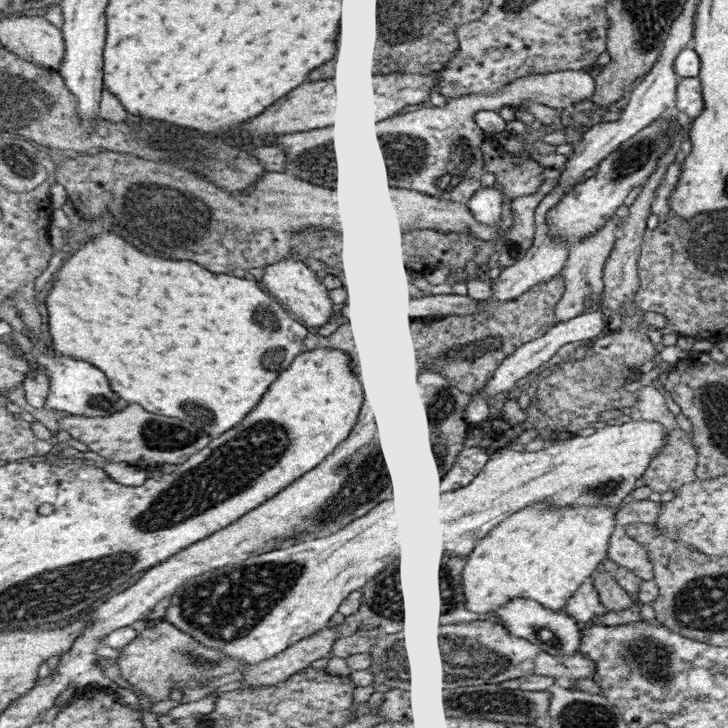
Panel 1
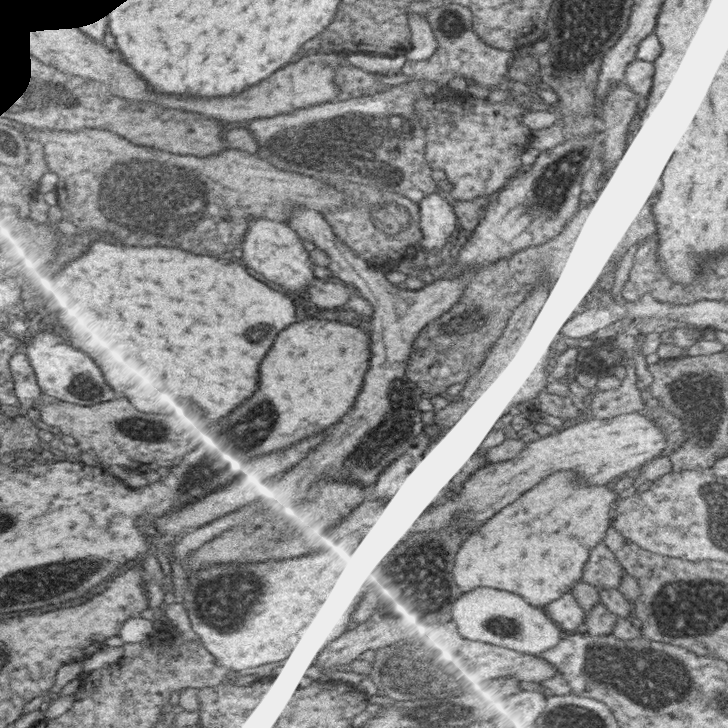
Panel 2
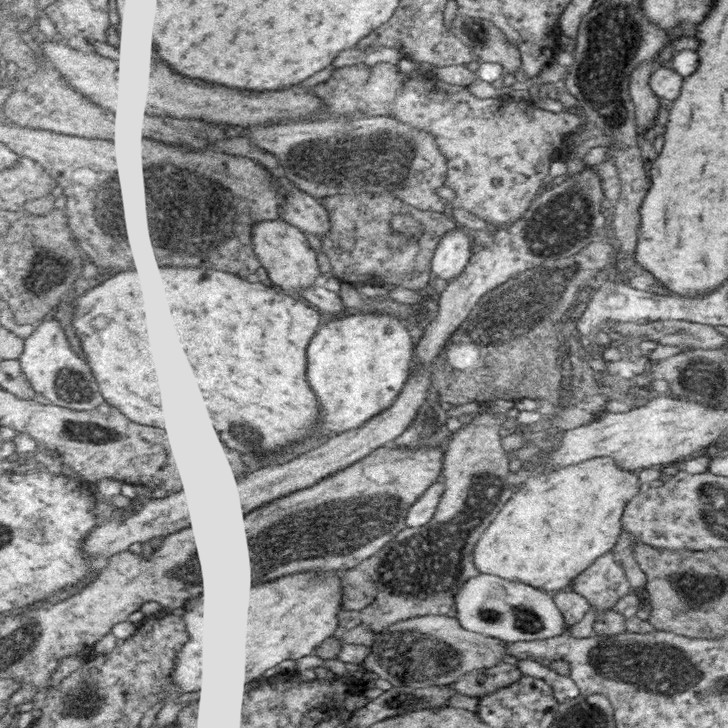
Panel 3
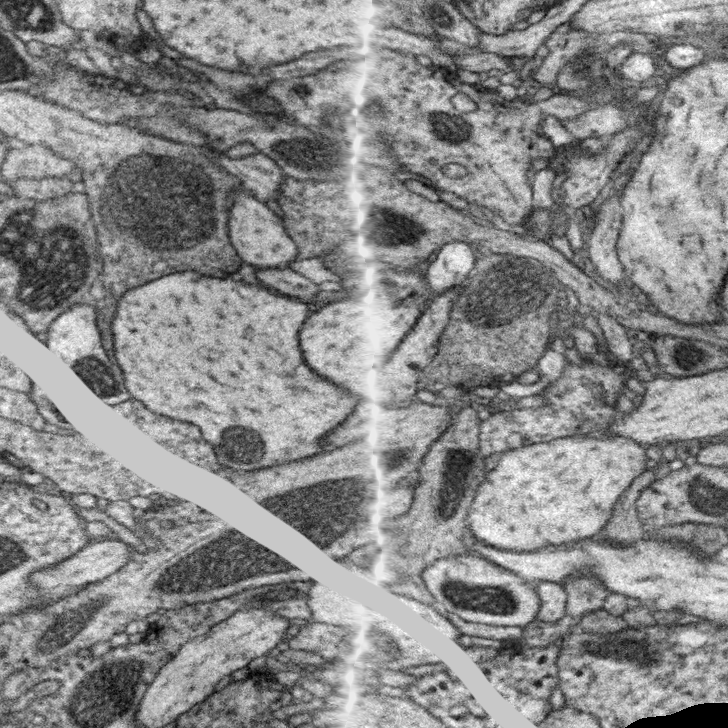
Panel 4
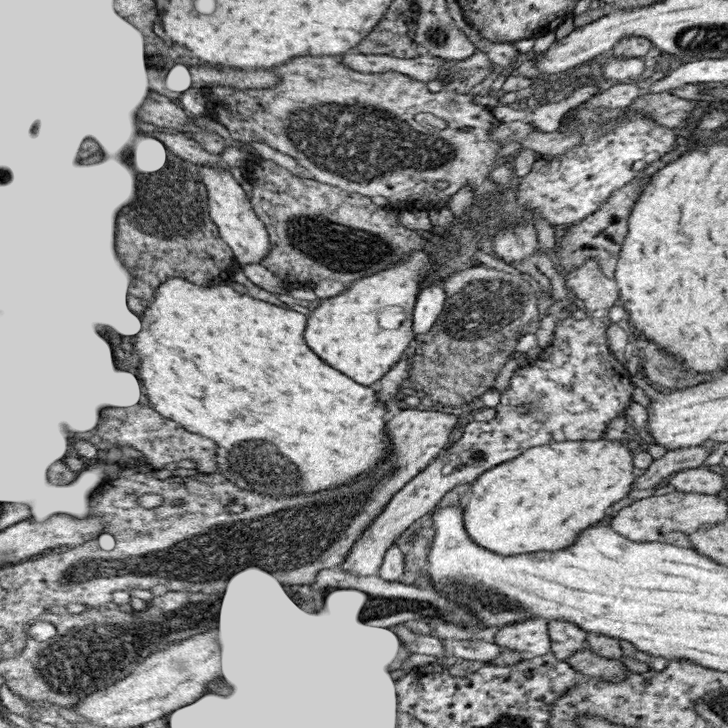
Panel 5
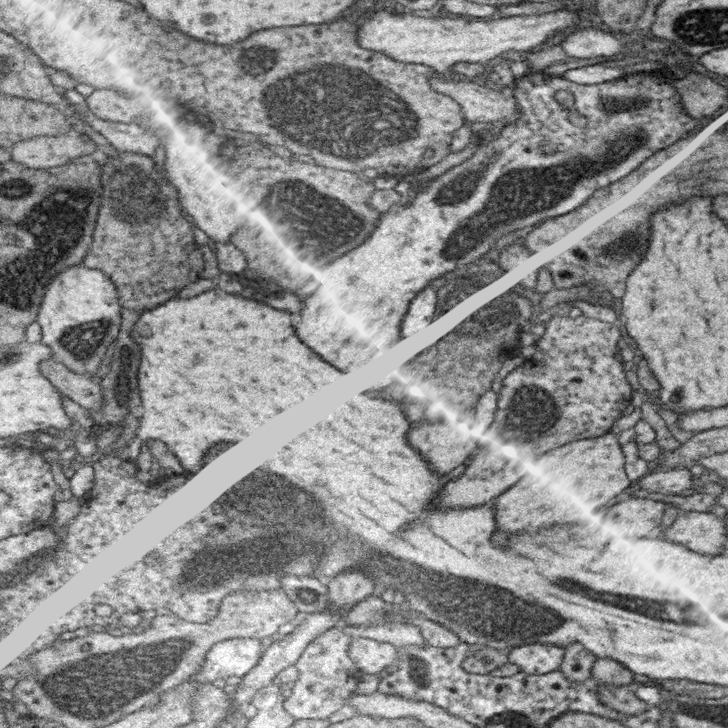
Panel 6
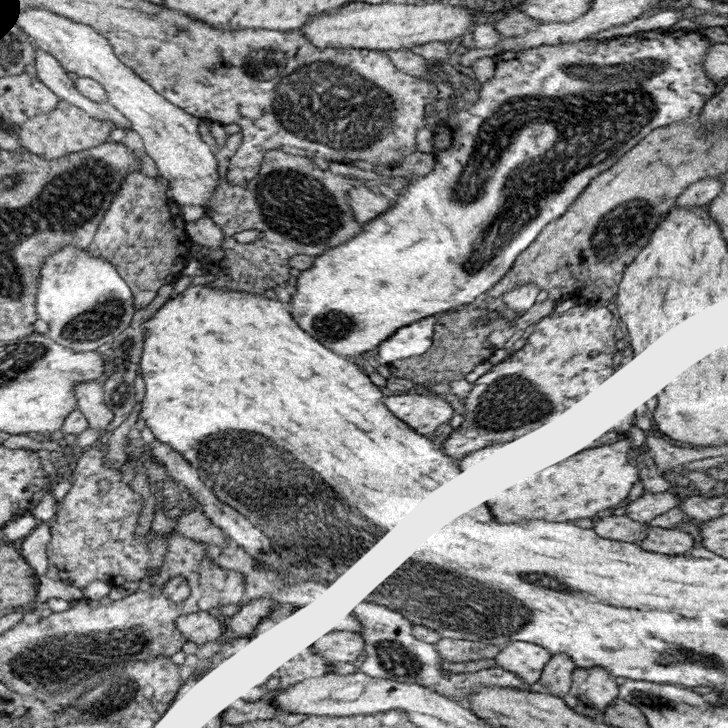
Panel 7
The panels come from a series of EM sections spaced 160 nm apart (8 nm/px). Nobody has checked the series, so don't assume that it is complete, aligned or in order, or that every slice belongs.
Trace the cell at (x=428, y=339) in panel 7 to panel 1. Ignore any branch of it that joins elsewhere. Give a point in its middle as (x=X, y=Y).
(x=487, y=207)

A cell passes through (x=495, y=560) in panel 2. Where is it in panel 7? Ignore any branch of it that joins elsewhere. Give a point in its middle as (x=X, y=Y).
(x=596, y=480)

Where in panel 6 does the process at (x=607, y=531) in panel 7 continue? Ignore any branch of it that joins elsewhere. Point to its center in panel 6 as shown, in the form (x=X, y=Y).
(x=634, y=517)

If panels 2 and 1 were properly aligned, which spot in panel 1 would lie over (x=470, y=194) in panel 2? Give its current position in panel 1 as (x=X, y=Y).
(x=512, y=206)

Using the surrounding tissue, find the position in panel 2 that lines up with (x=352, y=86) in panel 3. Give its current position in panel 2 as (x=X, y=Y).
(x=309, y=73)

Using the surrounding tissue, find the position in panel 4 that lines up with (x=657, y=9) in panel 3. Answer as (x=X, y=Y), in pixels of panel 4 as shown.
(x=639, y=3)

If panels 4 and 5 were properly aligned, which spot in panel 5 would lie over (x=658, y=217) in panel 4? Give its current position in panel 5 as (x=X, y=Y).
(x=657, y=220)

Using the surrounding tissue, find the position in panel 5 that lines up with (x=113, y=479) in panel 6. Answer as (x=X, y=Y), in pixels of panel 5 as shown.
(x=120, y=472)

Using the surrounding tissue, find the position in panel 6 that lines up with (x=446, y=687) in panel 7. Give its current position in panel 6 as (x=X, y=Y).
(x=454, y=697)

